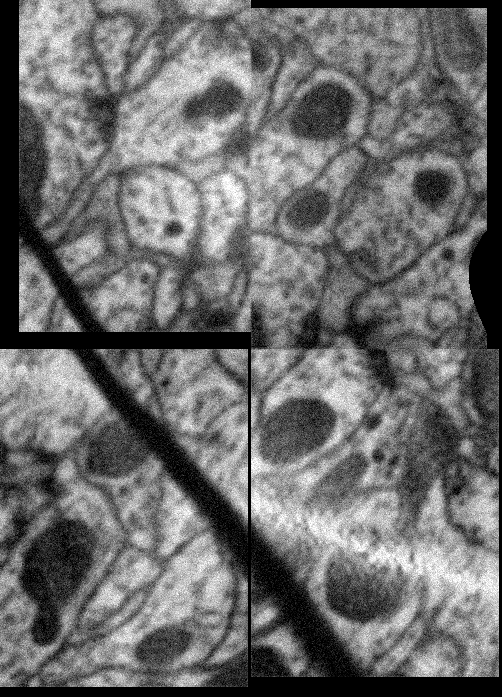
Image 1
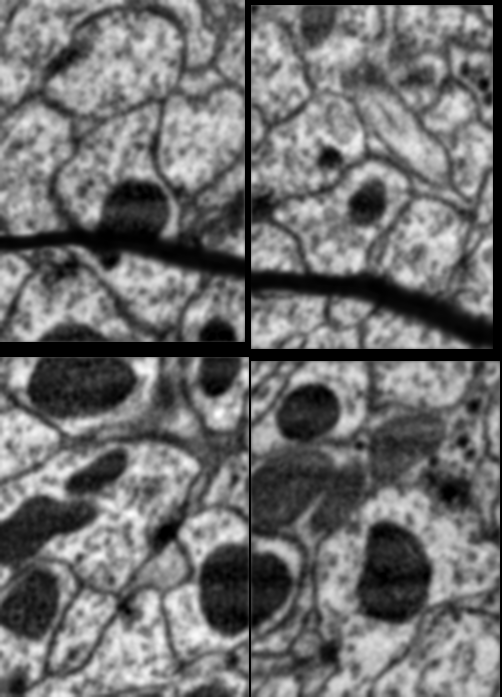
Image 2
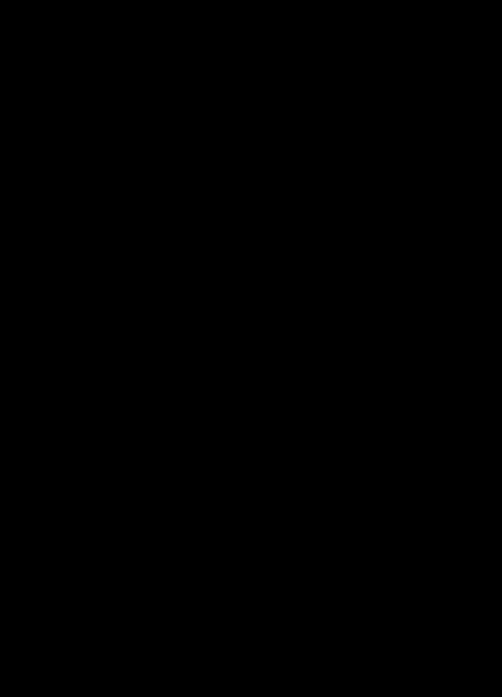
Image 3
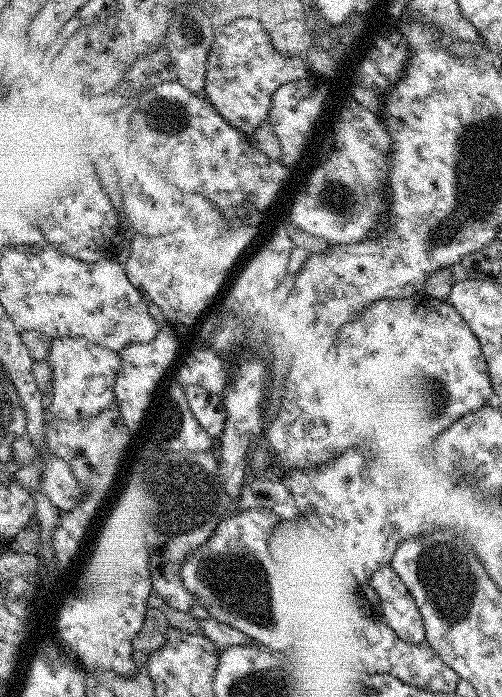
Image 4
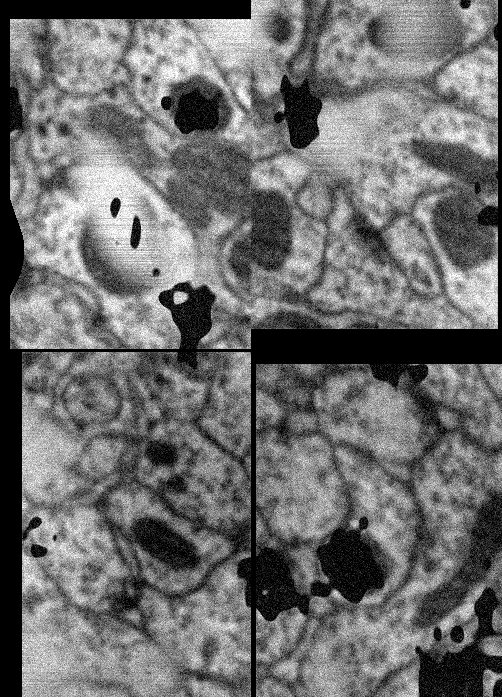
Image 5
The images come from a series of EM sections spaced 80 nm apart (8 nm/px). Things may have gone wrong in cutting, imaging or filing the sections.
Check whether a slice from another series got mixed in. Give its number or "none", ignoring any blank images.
none

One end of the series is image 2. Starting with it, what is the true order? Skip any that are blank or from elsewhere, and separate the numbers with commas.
2, 5, 4, 1

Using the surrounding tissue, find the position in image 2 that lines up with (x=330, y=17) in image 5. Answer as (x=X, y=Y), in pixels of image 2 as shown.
(x=169, y=363)

